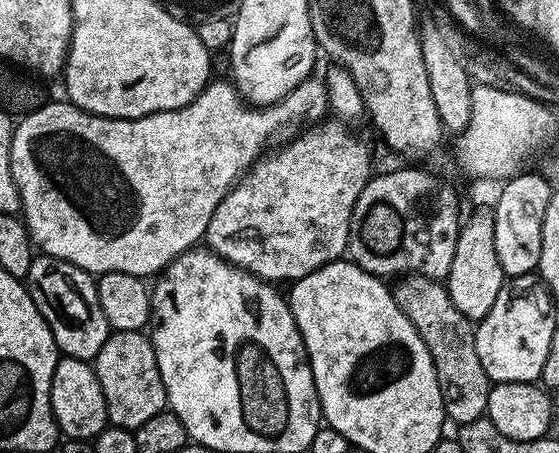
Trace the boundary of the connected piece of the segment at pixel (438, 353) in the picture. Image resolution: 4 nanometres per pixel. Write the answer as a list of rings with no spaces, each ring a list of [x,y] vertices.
[[[405,275],[398,281],[401,282],[391,289],[393,298],[399,311],[411,319],[411,327],[415,327],[419,339],[427,343],[427,351],[431,351],[446,418],[454,421],[454,426],[460,427],[486,416],[491,382],[479,359],[474,322],[461,314],[448,288],[433,277]]]

